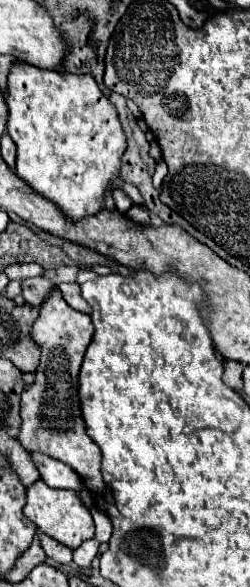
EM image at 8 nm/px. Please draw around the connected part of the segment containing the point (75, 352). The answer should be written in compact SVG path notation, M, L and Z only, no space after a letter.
M55 289L49 299L41 305L37 323L31 331L35 343L41 347L41 363L35 373L35 383L27 387L27 391L21 395L21 431L19 431L19 443L27 451L41 451L45 455L51 455L67 465L71 465L79 477L85 481L87 489L95 495L97 507L105 509L105 501L101 499L105 485L103 477L99 473L101 467L101 451L97 443L85 433L85 423L81 417L79 407L79 395L77 395L77 375L83 363L83 355L87 345L93 337L93 323L91 317L75 311L65 303L59 289Z

